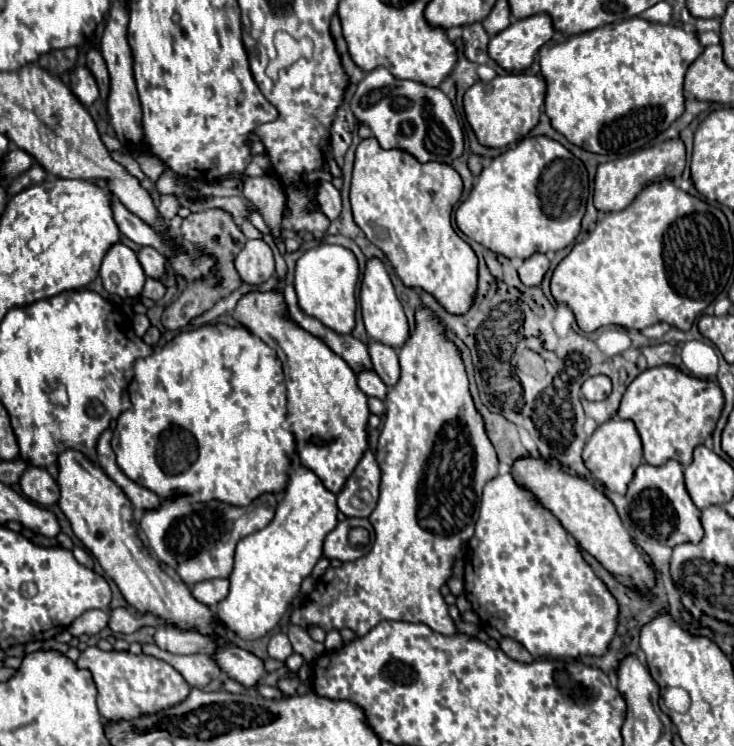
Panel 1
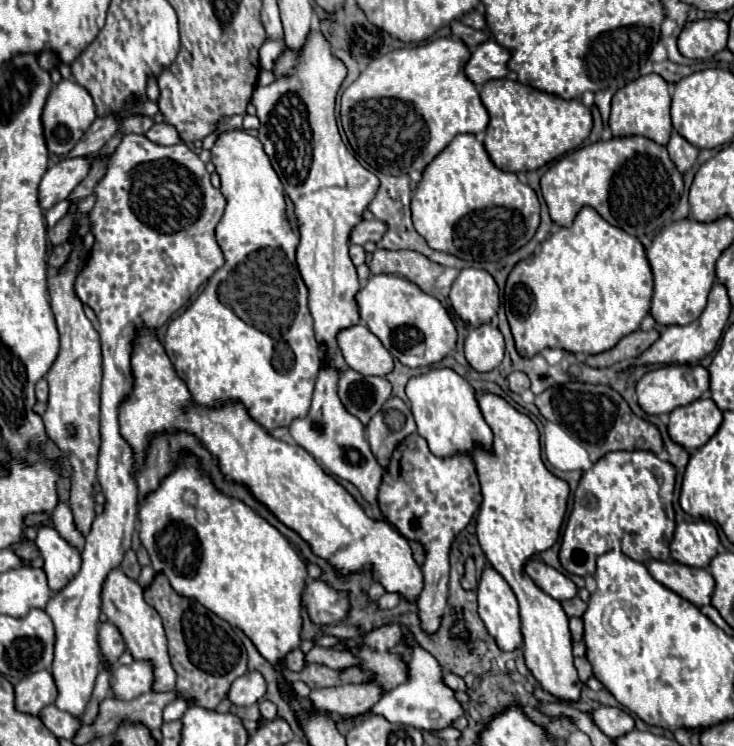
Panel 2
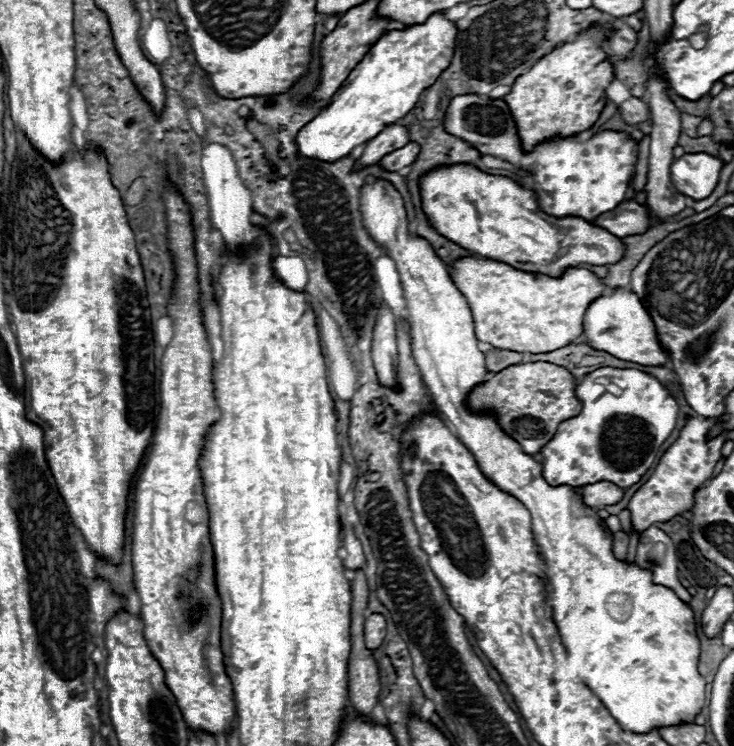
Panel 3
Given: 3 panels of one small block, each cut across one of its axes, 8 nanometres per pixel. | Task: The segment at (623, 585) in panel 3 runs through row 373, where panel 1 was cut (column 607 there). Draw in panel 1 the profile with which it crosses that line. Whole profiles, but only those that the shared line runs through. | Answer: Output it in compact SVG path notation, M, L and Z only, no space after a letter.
M618 416L606 420L596 428L584 446L582 460L596 480L600 480L608 490L626 494L626 486L634 476L634 470L642 462L642 442L632 420L622 420Z

